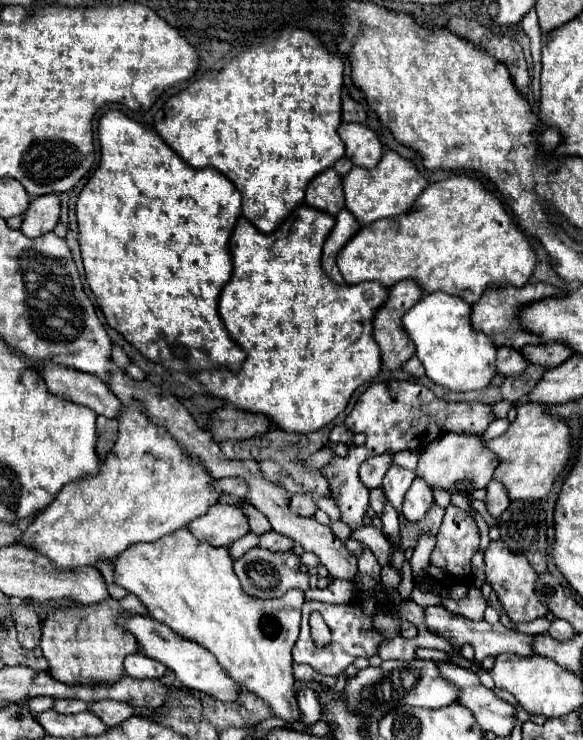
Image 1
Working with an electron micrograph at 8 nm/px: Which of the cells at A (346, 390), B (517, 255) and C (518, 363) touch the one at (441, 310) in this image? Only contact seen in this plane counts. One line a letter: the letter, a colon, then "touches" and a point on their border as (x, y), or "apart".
A: apart
B: touches (448, 294)
C: touches (495, 361)

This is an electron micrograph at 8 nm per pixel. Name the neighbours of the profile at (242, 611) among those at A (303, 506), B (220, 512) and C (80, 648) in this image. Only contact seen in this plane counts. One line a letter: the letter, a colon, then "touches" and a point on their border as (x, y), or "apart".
A: apart
B: touches (204, 540)
C: touches (139, 599)

